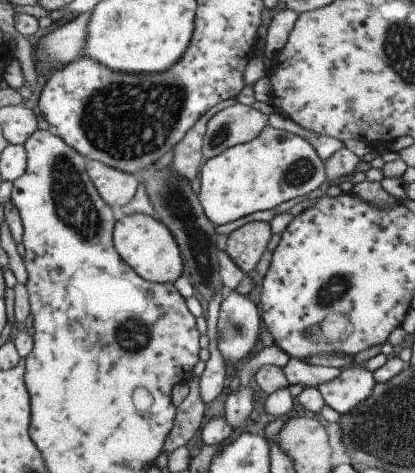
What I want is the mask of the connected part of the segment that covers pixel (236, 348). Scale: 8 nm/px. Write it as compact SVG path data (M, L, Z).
M235 290L226 292L220 319L219 349L227 363L237 365L237 361L245 361L257 345L261 329L257 305Z

